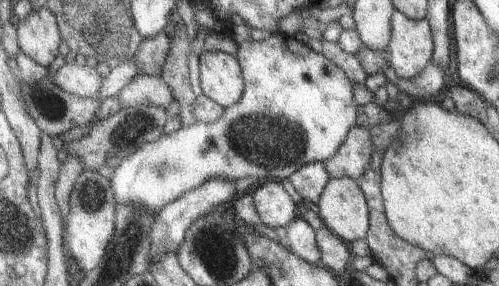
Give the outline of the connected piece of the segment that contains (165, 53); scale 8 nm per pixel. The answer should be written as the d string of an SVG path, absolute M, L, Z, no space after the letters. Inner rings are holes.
M166 29L153 38L145 39L139 52L134 56L135 62L141 68L143 75L162 76L165 63L171 56L171 50L173 42L169 29Z

